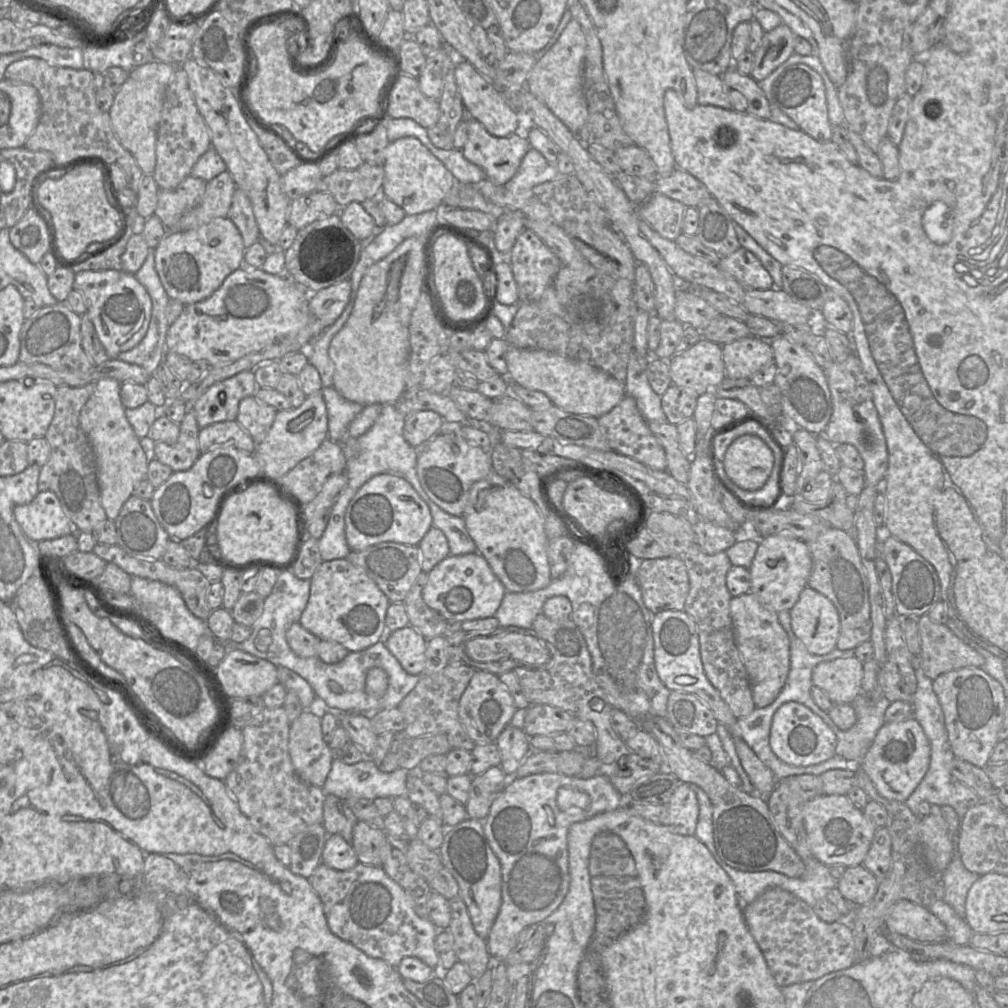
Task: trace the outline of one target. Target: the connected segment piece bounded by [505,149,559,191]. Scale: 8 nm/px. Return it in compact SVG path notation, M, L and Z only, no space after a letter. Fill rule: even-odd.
M530 149L524 156L516 175L505 186L512 191L531 189L559 176L554 164L549 163L537 150Z

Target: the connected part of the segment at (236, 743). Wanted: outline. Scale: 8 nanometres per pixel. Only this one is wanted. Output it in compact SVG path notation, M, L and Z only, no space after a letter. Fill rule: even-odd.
M229 727L221 736L218 743L207 758L201 762L201 768L211 778L224 781L227 775L232 771L235 764L239 760L243 747L242 730L235 727Z

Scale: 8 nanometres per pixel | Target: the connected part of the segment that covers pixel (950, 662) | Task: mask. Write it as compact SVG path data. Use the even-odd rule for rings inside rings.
M927 616L917 618L921 640L921 670L934 680L941 674L962 668L982 668L984 659L961 639L954 635L945 625L931 621Z

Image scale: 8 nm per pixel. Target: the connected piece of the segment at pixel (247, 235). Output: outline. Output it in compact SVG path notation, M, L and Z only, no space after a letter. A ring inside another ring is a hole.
M236 189L233 195L227 218L239 230L246 249L253 243L258 242L260 231L253 213L251 201L240 189Z

